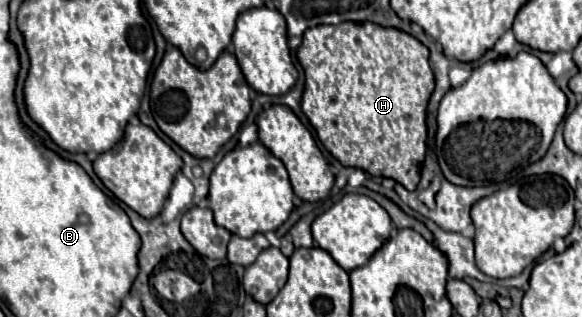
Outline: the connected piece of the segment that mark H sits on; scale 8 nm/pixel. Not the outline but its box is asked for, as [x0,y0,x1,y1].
[297,22,435,190]

